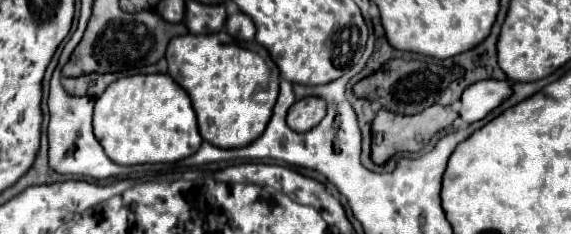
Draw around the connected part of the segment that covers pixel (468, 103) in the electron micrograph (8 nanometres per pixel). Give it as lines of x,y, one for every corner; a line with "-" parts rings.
479,81
467,87
461,95
461,111
459,117
465,123
475,123
483,119
489,111
499,107
511,95
509,81

